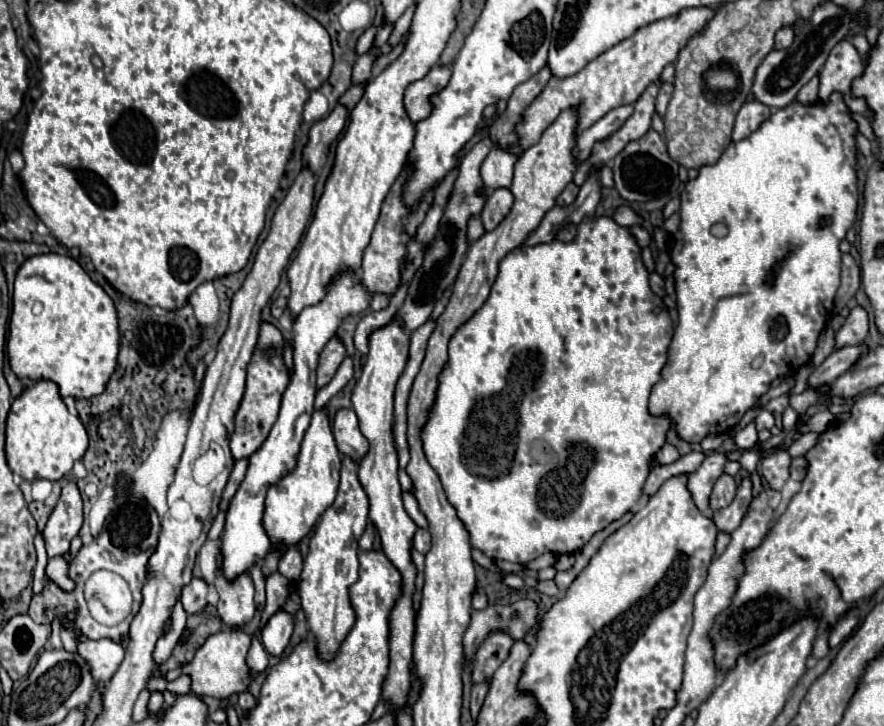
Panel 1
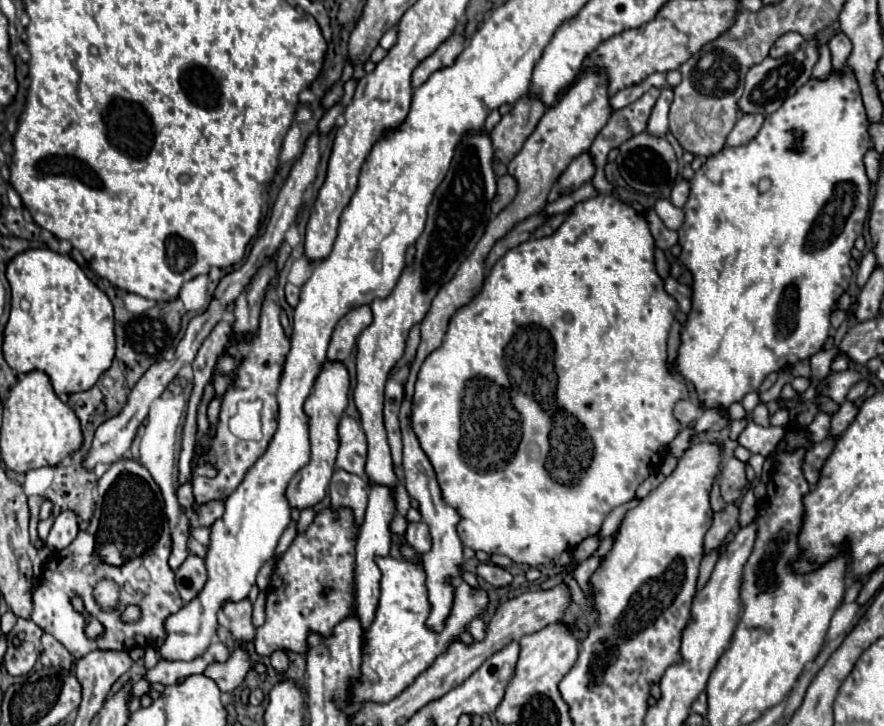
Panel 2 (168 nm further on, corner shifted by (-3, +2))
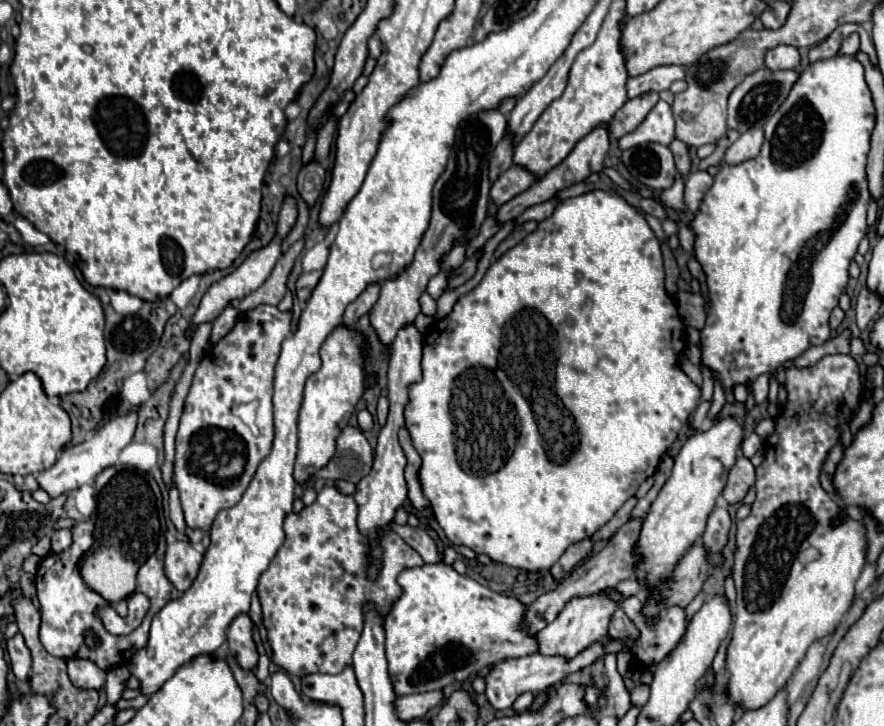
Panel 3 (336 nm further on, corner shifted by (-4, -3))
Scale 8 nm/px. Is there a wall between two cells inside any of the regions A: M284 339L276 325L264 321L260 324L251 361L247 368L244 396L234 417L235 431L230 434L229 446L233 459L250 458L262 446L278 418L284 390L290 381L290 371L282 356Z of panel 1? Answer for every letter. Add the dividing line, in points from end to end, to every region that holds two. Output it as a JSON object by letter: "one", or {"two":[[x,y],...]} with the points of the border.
{"A":"one"}

